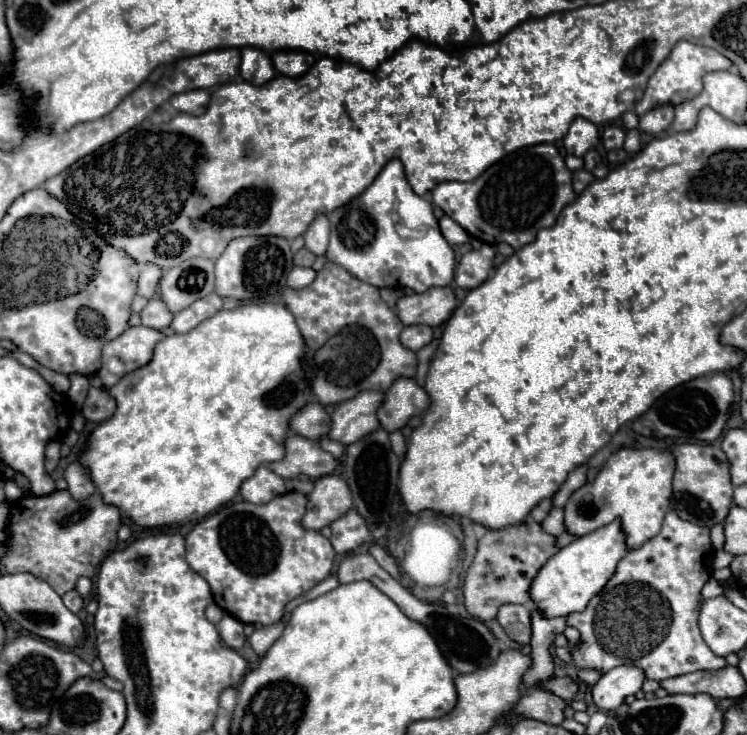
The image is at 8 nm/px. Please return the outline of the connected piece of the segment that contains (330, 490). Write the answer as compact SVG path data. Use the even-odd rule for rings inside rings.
M334 474L322 476L314 480L314 490L308 494L302 526L306 530L320 530L324 526L330 526L330 522L346 514L350 508L352 498L346 480Z

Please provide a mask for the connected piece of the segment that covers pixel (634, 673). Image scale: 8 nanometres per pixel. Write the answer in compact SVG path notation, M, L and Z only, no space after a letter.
M616 666L604 676L600 676L598 684L592 686L594 704L608 712L616 710L626 696L636 694L642 688L644 672L636 666Z

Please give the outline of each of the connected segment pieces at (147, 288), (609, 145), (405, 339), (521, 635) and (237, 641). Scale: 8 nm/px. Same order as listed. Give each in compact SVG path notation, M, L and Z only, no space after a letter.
M144 264L142 272L140 272L140 278L138 278L136 294L142 296L142 298L152 298L156 294L156 286L158 286L160 276L162 276L162 270L158 266Z
M606 126L604 132L602 132L602 142L604 142L604 148L606 150L616 150L616 148L622 148L624 144L624 130L618 128L618 126Z
M406 326L400 334L402 346L406 346L412 352L418 352L422 346L426 346L432 340L432 328L430 326Z
M504 604L498 610L496 620L504 628L504 632L518 644L530 644L532 628L530 628L530 610L522 604Z
M224 614L222 620L218 622L218 634L224 640L224 644L234 648L234 650L242 648L244 642L246 642L246 636L244 636L244 630L242 630L242 622L236 620L230 614Z

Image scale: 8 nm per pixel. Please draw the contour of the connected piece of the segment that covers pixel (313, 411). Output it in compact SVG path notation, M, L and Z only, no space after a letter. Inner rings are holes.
M308 402L302 412L290 418L290 430L298 436L306 436L308 440L318 440L328 434L330 416L318 402Z

